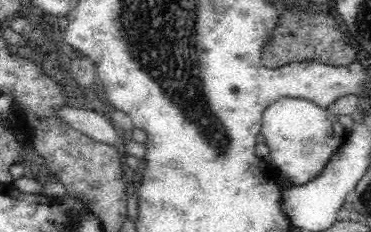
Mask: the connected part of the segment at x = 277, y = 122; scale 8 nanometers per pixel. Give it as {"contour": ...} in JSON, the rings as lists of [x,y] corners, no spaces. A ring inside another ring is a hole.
{"contour":[[[284,98],[264,110],[261,133],[272,155],[271,165],[280,173],[279,183],[292,181],[294,186],[304,185],[322,174],[345,140],[346,128],[340,124],[338,116],[314,103],[299,98]]]}

